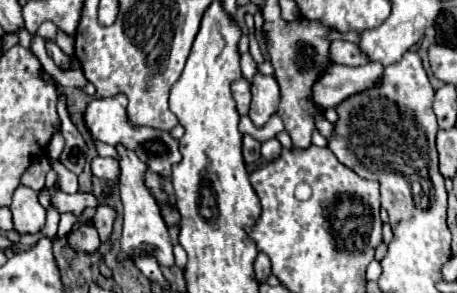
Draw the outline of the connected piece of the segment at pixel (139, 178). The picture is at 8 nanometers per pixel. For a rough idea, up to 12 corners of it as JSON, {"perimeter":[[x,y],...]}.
{"perimeter":[[126,146],[120,156],[124,230],[120,258],[152,252],[172,266],[168,230],[146,186],[148,166]]}

